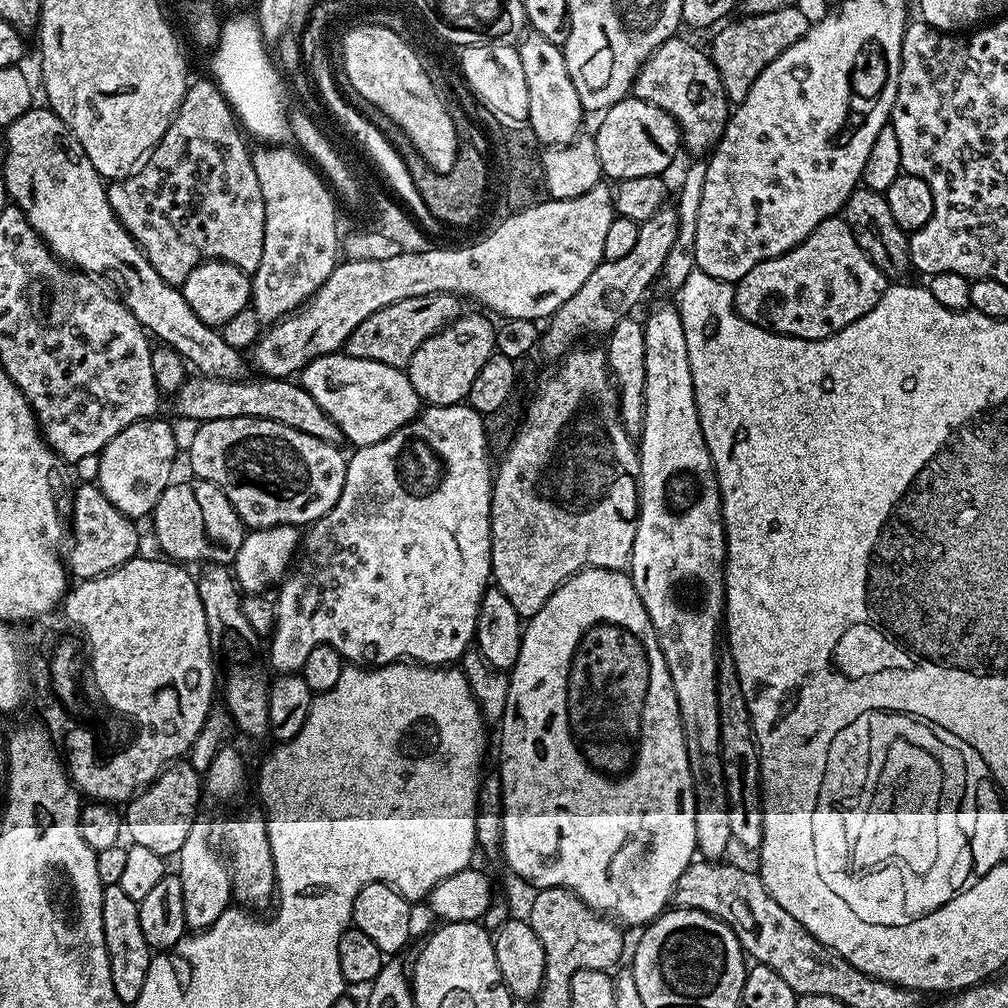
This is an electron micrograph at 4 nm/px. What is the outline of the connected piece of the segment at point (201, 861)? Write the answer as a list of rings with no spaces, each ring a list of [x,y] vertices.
[[[193,830],[178,853],[178,861],[180,860],[178,875],[182,882],[182,910],[186,914],[188,928],[192,930],[203,930],[218,922],[218,918],[222,918],[222,914],[234,900],[230,864],[222,855],[221,849],[217,848],[208,841],[206,833]]]

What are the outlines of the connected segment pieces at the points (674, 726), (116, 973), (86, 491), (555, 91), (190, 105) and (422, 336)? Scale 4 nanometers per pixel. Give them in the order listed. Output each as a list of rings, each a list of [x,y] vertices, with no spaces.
[[[583,568],[580,572],[575,572],[573,576],[569,576],[563,584],[559,584],[550,594],[548,601],[542,606],[542,610],[538,610],[538,614],[534,614],[527,621],[520,638],[520,653],[516,659],[516,664],[510,670],[509,696],[506,698],[504,716],[498,721],[498,727],[500,727],[500,766],[498,766],[498,773],[503,792],[500,851],[502,853],[502,859],[504,858],[505,862],[508,863],[509,870],[514,875],[521,876],[522,879],[536,884],[535,887],[537,889],[570,888],[572,889],[572,893],[583,904],[590,906],[596,912],[615,918],[621,925],[640,924],[639,926],[647,926],[651,924],[661,912],[669,907],[672,899],[672,891],[678,882],[678,878],[682,878],[686,866],[690,866],[694,857],[697,855],[696,831],[694,830],[696,799],[694,798],[694,790],[692,789],[692,775],[690,774],[690,762],[686,754],[686,742],[684,741],[684,731],[682,730],[682,722],[680,721],[678,698],[674,694],[674,686],[670,682],[670,670],[666,670],[666,658],[662,658],[662,650],[658,646],[656,631],[650,622],[650,616],[646,614],[646,608],[642,606],[642,598],[638,598],[638,594],[634,590],[631,575],[627,571],[614,568]]]
[[[120,883],[105,884],[102,894],[102,926],[106,938],[106,950],[110,958],[110,978],[114,982],[114,994],[118,994],[118,998],[126,1006],[131,1006],[138,998],[138,994],[142,994],[142,986],[146,983],[146,974],[154,955],[153,949],[148,947],[146,937],[142,934],[142,922],[138,922],[139,909],[140,905],[137,900],[129,898],[122,891]]]
[[[81,483],[76,497],[72,500],[72,549],[66,552],[66,568],[77,581],[92,580],[95,576],[105,576],[107,572],[114,571],[127,560],[136,559],[140,548],[140,536],[131,519],[120,513],[108,499],[100,493],[95,483]]]
[[[536,44],[519,45],[522,58],[522,70],[526,74],[526,90],[530,94],[530,110],[527,127],[532,129],[537,141],[544,146],[568,144],[581,135],[580,119],[586,116],[578,98],[578,90],[574,90],[574,82],[570,82],[570,74],[566,70],[566,58],[563,51],[543,52]]]
[[[205,78],[205,80],[193,79],[189,83],[186,94],[180,103],[180,109],[177,110],[176,116],[170,122],[166,134],[156,143],[156,147],[148,153],[142,167],[133,172],[132,175],[125,176],[124,179],[107,185],[108,201],[114,210],[114,214],[120,219],[125,230],[136,239],[136,245],[144,251],[150,266],[154,266],[154,270],[158,270],[158,274],[162,274],[162,278],[167,284],[182,286],[190,272],[199,264],[203,264],[205,260],[225,260],[234,266],[238,266],[238,270],[249,274],[256,272],[258,262],[262,262],[262,242],[264,241],[262,190],[258,182],[258,174],[254,174],[252,152],[250,148],[244,145],[244,140],[240,137],[240,134],[242,135],[242,128],[238,123],[236,113],[233,112],[231,105],[228,104],[227,99],[220,92],[219,86],[208,78]]]
[[[451,292],[426,294],[406,298],[402,302],[394,302],[366,318],[366,322],[359,324],[344,343],[343,351],[354,358],[366,358],[374,362],[382,362],[386,366],[407,369],[410,358],[426,338],[451,324],[457,316],[461,315],[461,301]]]

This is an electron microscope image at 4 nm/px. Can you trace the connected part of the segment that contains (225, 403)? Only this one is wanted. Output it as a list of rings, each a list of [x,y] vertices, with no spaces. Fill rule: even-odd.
[[[209,376],[185,379],[175,393],[176,408],[188,420],[203,422],[221,420],[222,418],[262,418],[282,422],[282,426],[290,426],[294,430],[302,430],[302,434],[310,434],[310,438],[318,438],[327,444],[339,445],[342,437],[340,428],[310,398],[310,394],[301,388],[299,383],[288,378],[245,378],[243,380],[215,380]]]

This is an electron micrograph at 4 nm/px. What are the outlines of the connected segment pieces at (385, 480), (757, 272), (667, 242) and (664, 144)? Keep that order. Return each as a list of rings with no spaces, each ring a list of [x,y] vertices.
[[[464,402],[428,406],[406,426],[402,426],[398,430],[394,430],[394,434],[382,438],[382,442],[374,442],[365,448],[356,448],[355,451],[353,451],[353,456],[349,455],[347,457],[346,482],[342,486],[342,494],[338,494],[338,502],[334,502],[334,506],[327,514],[303,533],[302,551],[299,553],[294,567],[285,575],[278,588],[278,591],[280,591],[280,600],[278,596],[278,599],[275,601],[276,629],[273,630],[270,637],[270,643],[272,643],[272,664],[277,668],[275,670],[277,673],[299,673],[300,667],[306,662],[306,657],[310,655],[310,650],[314,650],[314,646],[318,646],[319,644],[334,646],[334,650],[338,650],[338,654],[343,656],[345,661],[352,666],[379,666],[381,664],[394,664],[400,661],[415,662],[417,664],[426,664],[429,666],[452,666],[469,650],[476,635],[476,619],[478,618],[480,603],[484,597],[484,589],[489,587],[490,577],[492,575],[492,481],[494,479],[494,472],[490,464],[488,468],[488,436],[484,433],[484,424],[486,424],[485,417],[475,412]]]
[[[835,215],[826,218],[826,222],[818,225],[797,248],[791,248],[786,254],[754,266],[754,270],[735,281],[734,302],[739,316],[760,328],[803,340],[821,340],[833,336],[838,330],[850,326],[850,322],[866,315],[880,301],[889,284],[889,277],[878,270],[862,246],[858,246],[851,226],[839,215]]]
[[[661,206],[649,220],[643,221],[638,230],[638,242],[626,254],[626,258],[603,260],[582,282],[582,290],[574,294],[547,321],[542,332],[542,348],[553,358],[559,358],[573,347],[579,336],[596,336],[599,332],[608,334],[616,323],[631,313],[632,307],[643,298],[652,284],[652,279],[659,277],[664,271],[664,263],[678,238],[678,226],[675,207]]]
[[[620,100],[607,108],[599,120],[600,125],[594,131],[593,140],[600,171],[609,181],[660,176],[675,162],[676,155],[682,152],[680,128],[676,125],[676,119],[666,114],[666,110],[645,100]]]

